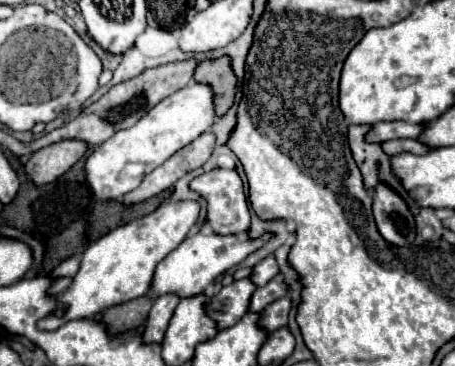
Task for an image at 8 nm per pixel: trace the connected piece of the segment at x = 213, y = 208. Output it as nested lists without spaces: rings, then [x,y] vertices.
[[[213,169],[209,173],[203,173],[195,177],[189,183],[189,189],[199,193],[207,201],[207,215],[205,223],[213,229],[217,235],[239,235],[249,229],[249,203],[243,193],[241,177],[235,169]]]

